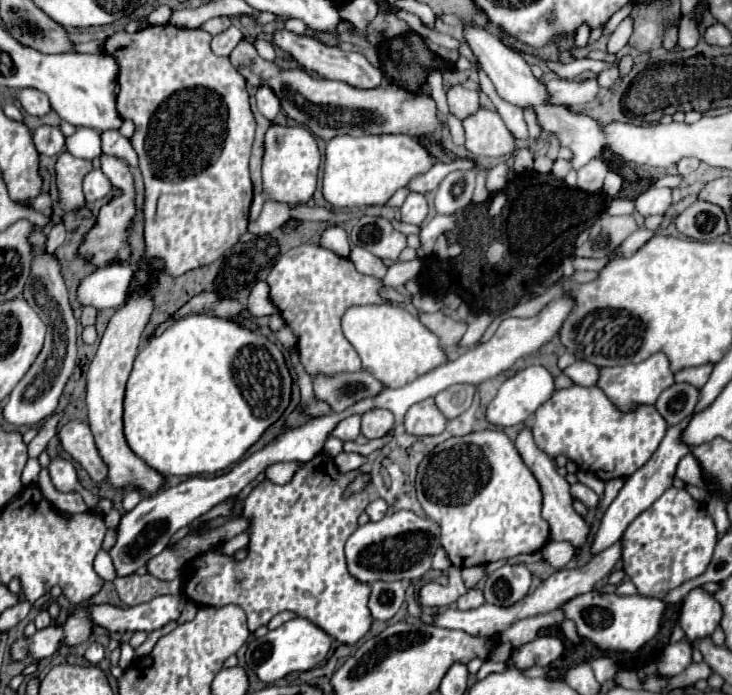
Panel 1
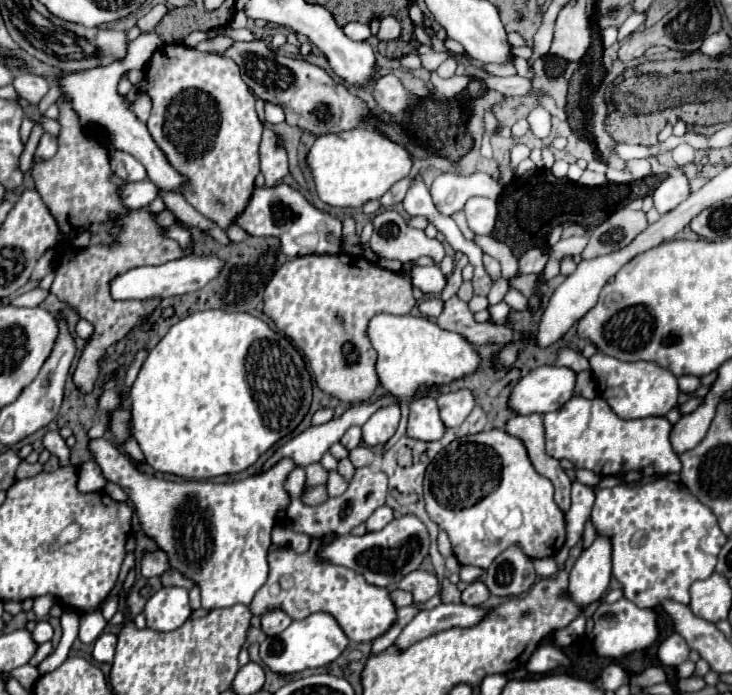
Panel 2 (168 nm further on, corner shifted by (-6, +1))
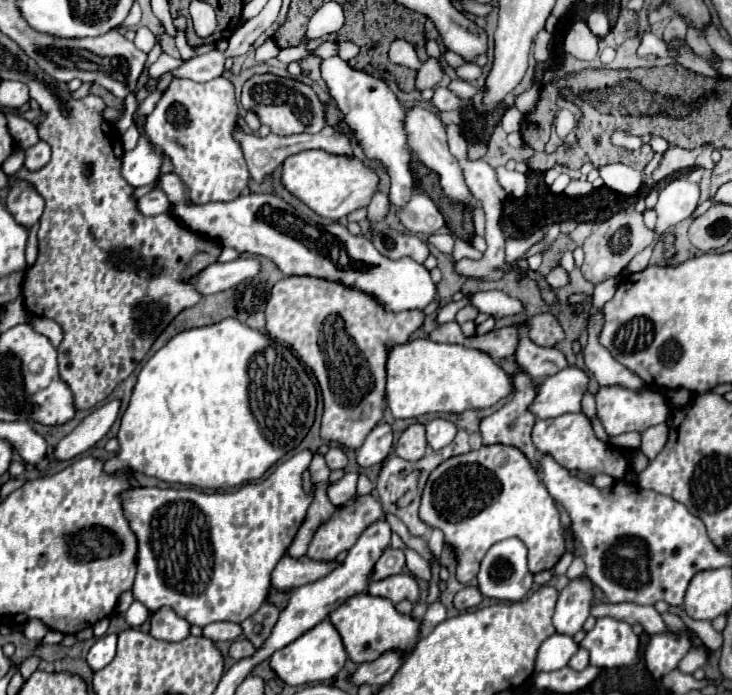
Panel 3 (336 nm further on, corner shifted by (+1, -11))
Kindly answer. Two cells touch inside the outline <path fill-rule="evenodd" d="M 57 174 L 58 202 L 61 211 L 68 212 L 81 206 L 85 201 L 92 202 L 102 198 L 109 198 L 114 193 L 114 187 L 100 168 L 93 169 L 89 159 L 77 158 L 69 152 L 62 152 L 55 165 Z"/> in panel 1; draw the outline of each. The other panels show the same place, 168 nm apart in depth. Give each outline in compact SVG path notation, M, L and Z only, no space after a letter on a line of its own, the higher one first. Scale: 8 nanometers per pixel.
M62 152L55 165L57 174L58 202L61 211L68 212L85 201L82 182L93 163L89 159L77 158L69 152Z
M100 168L89 170L82 182L82 191L86 201L92 202L109 198L114 193L114 187Z

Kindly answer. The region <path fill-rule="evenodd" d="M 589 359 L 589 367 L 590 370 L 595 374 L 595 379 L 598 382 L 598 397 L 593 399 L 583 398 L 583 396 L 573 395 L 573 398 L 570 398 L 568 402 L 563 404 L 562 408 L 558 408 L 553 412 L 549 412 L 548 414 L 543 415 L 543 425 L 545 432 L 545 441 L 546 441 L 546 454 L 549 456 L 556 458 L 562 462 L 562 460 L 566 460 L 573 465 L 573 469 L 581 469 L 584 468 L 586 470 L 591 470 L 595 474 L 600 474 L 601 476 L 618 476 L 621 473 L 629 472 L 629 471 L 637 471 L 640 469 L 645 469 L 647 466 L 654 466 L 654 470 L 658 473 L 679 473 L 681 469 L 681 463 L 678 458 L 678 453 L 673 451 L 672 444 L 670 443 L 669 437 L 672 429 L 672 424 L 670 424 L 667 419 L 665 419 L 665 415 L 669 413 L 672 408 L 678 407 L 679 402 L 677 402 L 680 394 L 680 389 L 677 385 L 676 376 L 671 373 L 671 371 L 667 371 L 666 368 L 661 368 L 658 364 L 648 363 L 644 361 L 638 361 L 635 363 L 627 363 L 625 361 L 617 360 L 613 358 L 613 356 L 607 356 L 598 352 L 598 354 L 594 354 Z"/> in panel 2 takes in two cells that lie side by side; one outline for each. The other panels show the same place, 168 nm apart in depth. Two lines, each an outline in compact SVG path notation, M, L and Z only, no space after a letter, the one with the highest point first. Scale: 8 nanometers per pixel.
M598 352L589 359L590 370L598 382L598 395L607 402L611 411L622 420L661 416L678 407L680 389L676 376L658 364L638 361L627 363Z
M573 395L562 408L543 415L543 425L546 454L572 463L573 469L584 468L601 476L618 476L650 465L657 473L679 473L681 469L669 440L672 424L665 417L622 420L600 396L588 399Z

